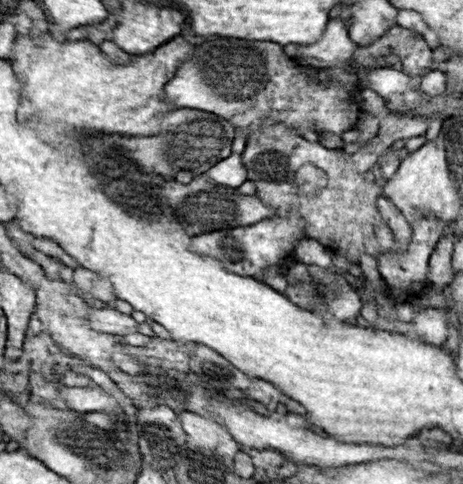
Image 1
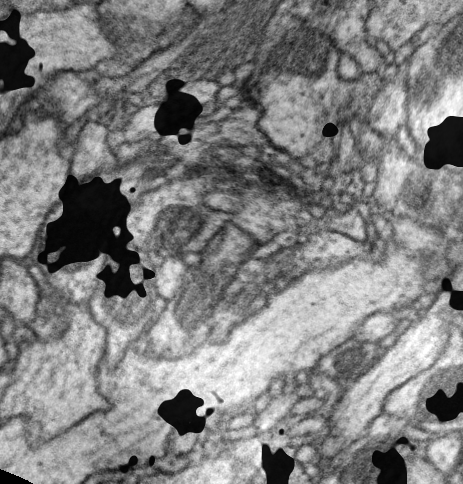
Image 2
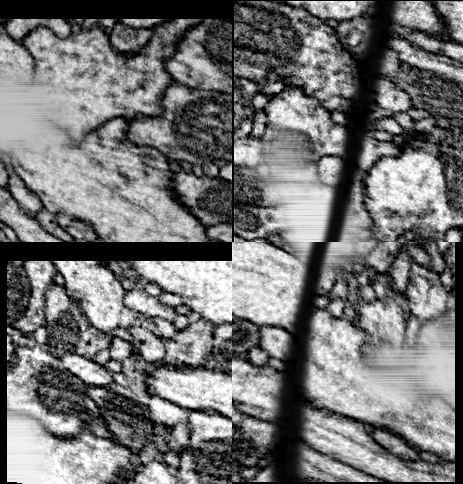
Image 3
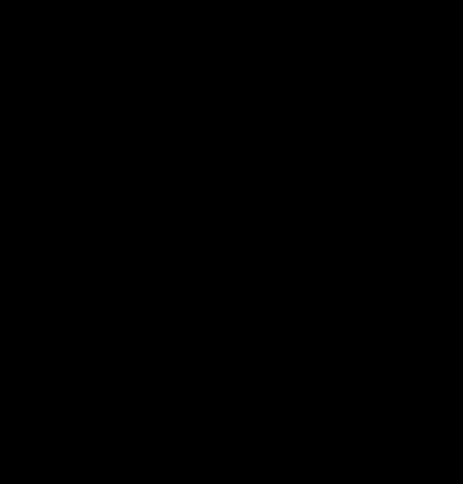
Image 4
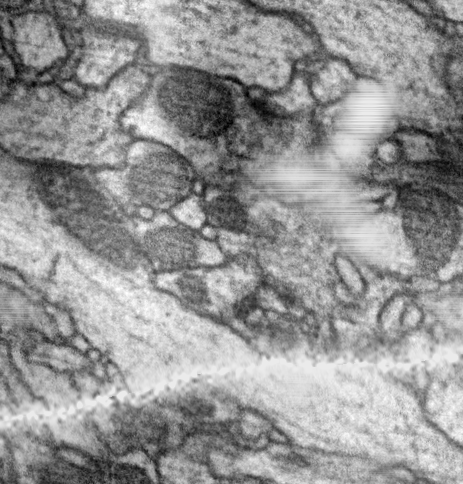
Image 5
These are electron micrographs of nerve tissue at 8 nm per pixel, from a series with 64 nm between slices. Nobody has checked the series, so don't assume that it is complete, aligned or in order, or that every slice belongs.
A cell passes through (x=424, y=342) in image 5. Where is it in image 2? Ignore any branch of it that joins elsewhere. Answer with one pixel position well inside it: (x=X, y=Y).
(x=389, y=108)

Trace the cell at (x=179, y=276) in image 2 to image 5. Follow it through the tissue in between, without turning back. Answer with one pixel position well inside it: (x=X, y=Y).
(x=192, y=213)

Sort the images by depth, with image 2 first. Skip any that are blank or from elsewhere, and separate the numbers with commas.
2, 3, 1, 5

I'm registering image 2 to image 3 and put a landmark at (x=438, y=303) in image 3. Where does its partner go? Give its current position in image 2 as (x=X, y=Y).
(x=398, y=88)

